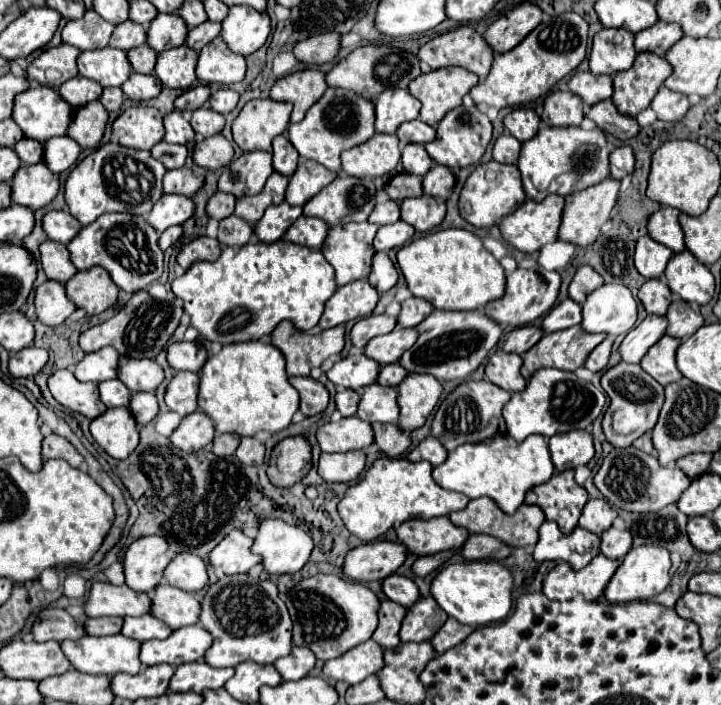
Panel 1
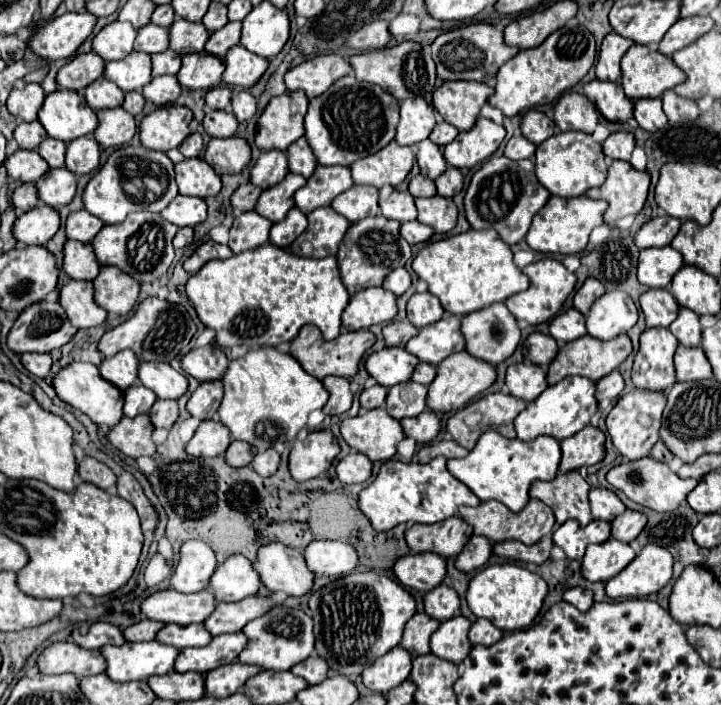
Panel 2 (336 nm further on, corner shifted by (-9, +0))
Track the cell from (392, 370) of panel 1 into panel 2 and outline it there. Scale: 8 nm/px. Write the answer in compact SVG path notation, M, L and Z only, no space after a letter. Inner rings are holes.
M420 362L420 364L416 364L414 374L412 374L412 378L410 378L410 380L412 380L412 382L418 382L418 384L428 386L428 384L434 380L434 376L436 376L436 366Z

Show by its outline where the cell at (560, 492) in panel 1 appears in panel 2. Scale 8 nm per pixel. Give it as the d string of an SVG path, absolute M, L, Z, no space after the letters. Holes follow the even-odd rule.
M574 470L558 474L554 480L548 482L536 480L530 488L530 498L538 498L548 504L556 516L556 524L574 518L584 528L592 520L588 506L588 490L590 484L580 476L578 470Z

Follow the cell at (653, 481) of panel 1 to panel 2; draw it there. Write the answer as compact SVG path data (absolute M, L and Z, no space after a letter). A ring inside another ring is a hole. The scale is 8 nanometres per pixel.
M650 456L646 458L640 458L640 460L624 460L622 464L614 466L608 470L606 474L606 480L620 492L624 492L630 500L650 508L650 510L656 510L656 512L672 512L674 508L680 506L682 500L686 500L688 492L696 488L696 480L682 480L678 478L676 472L672 472L668 468L668 464L664 462L658 462Z

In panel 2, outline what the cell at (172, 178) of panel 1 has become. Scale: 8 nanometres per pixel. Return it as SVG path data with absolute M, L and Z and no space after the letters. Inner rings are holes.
M188 158L176 166L176 184L180 194L208 198L222 188L220 176L202 158Z

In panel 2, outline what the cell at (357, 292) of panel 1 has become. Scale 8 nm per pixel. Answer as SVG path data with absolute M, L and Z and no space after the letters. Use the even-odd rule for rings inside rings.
M372 286L366 290L360 290L350 298L350 304L342 312L342 330L362 330L370 328L372 324L390 322L396 316L396 296L390 290L384 290L380 286Z

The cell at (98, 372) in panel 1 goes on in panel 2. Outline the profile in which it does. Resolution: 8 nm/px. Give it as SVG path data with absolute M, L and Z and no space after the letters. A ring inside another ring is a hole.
M122 350L112 358L104 358L98 370L104 380L108 380L120 390L126 390L138 380L138 364L140 360L134 356L134 352Z

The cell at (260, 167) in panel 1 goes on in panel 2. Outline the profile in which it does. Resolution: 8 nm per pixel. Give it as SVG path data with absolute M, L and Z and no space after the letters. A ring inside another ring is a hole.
M282 150L262 152L250 170L250 182L262 190L278 184L288 174L286 154Z

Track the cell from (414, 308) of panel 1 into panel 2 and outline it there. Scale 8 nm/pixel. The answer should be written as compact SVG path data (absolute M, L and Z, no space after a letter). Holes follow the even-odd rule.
M430 292L424 294L414 294L408 300L408 320L416 326L428 326L438 322L444 316L444 308L442 304L436 300L436 296L432 296Z

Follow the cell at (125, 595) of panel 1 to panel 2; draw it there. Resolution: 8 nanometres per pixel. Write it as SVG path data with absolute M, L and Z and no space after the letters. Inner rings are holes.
M172 588L158 590L150 594L142 604L140 610L146 618L158 620L164 624L192 624L192 622L204 622L206 616L216 606L216 598L206 588L202 592L194 594L182 594Z

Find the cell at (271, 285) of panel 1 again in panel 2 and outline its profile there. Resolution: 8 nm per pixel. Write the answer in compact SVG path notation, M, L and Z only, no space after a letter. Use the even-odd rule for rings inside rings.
M262 244L256 250L234 254L228 260L210 260L198 274L190 276L186 292L194 302L200 322L216 330L216 344L220 348L234 344L258 348L262 344L276 346L280 342L290 342L304 324L318 326L326 340L334 340L340 334L340 314L350 300L350 294L340 280L338 262L334 256L300 258L274 244Z

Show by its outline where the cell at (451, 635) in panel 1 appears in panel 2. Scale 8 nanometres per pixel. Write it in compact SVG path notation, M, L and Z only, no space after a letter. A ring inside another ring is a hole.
M478 618L472 628L470 628L470 642L472 644L484 644L484 646L490 646L494 642L498 642L502 638L502 630L498 630L490 620L484 620L484 618Z

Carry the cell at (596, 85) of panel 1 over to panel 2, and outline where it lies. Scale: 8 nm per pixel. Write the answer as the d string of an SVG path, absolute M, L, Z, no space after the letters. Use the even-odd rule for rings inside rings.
M592 80L584 86L584 94L596 104L602 116L610 122L626 122L632 118L634 102L626 98L622 86L616 82Z

